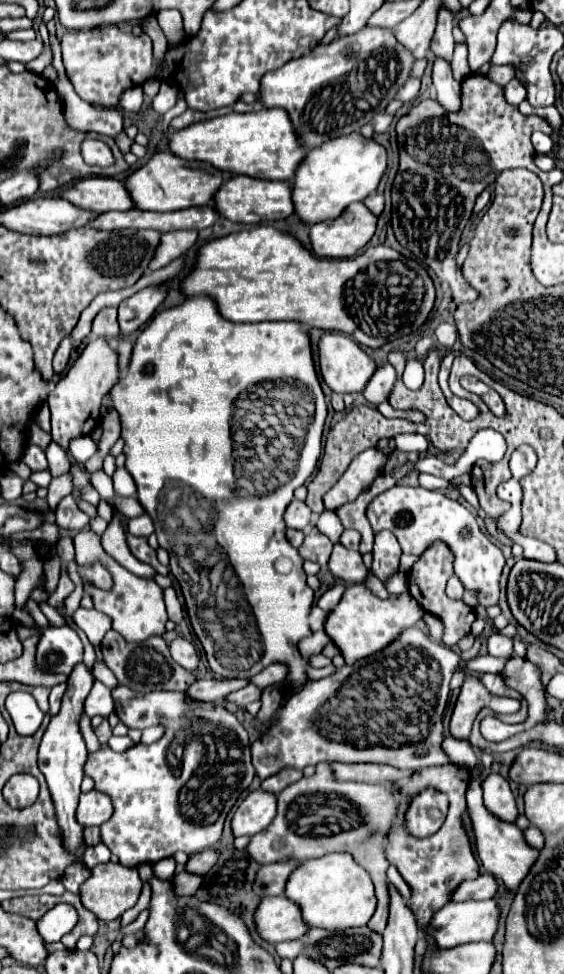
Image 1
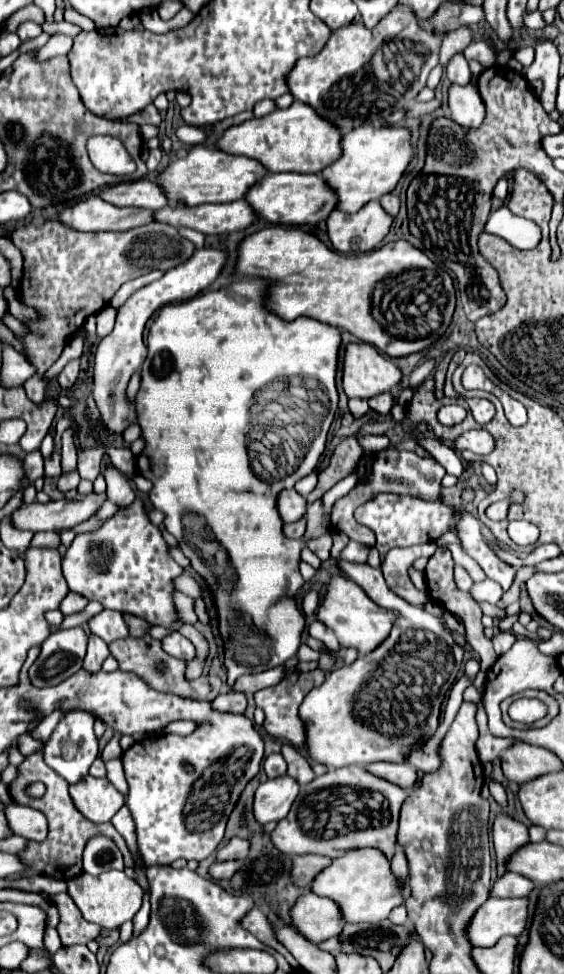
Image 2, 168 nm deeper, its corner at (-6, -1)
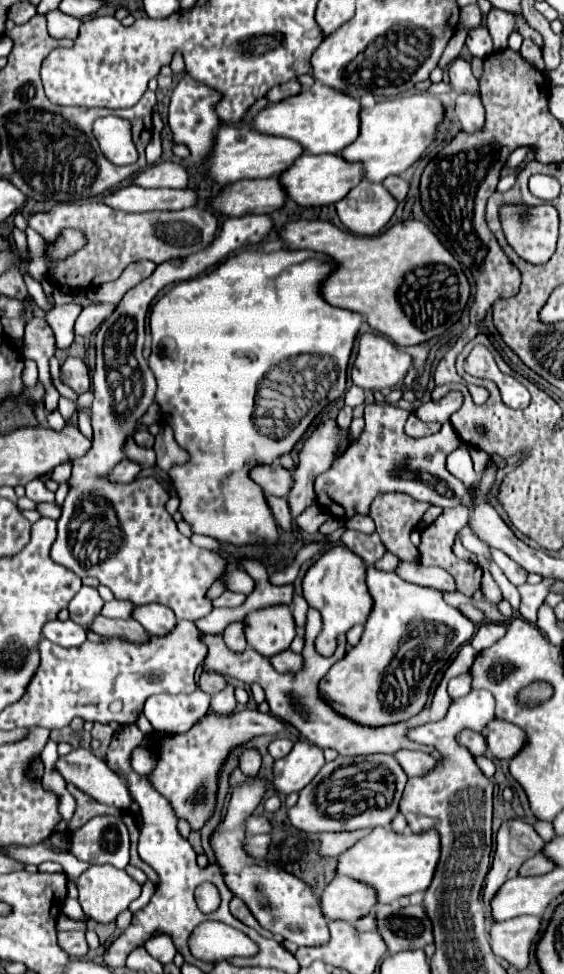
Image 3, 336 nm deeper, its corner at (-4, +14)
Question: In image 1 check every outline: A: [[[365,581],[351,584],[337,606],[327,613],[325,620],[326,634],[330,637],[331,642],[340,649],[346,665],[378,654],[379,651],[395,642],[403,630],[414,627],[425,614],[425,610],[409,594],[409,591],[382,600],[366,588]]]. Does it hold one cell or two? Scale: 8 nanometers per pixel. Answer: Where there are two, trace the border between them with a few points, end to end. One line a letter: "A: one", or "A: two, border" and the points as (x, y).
A: one

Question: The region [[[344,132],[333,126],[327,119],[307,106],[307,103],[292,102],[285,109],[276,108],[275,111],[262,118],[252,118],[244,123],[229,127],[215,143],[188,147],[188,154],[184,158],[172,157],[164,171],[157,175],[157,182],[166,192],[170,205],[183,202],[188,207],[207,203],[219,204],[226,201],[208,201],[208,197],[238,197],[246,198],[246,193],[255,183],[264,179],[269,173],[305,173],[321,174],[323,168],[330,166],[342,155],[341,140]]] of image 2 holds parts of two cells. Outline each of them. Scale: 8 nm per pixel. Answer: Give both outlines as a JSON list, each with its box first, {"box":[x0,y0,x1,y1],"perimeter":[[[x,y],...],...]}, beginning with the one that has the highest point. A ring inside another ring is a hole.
[{"box":[214,100,343,174],"perimeter":[[[295,100],[290,107],[276,108],[275,111],[265,117],[252,118],[244,123],[229,127],[221,135],[221,138],[216,139],[214,145],[229,155],[243,155],[259,161],[261,166],[266,167],[269,173],[321,174],[323,168],[330,166],[342,155],[341,140],[343,134],[343,131],[327,122],[327,119],[320,116],[312,106],[307,106],[307,103]]]},{"box":[157,143,268,207],"perimeter":[[[214,143],[188,147],[184,158],[172,157],[164,171],[157,175],[157,182],[166,192],[170,205],[183,202],[188,207],[207,203],[219,204],[226,201],[208,201],[208,197],[238,197],[246,198],[246,193],[255,183],[268,176],[266,167],[259,161],[243,155],[229,155],[218,149]]]}]

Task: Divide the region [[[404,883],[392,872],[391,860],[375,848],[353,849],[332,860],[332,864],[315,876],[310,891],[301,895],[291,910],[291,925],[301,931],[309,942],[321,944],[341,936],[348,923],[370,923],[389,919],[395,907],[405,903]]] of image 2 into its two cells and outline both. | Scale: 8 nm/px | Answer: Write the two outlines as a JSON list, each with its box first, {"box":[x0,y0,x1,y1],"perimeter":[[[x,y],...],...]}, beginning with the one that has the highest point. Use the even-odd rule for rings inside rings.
[{"box":[310,848,405,924],"perimeter":[[[375,848],[353,849],[332,860],[332,864],[315,876],[310,891],[321,897],[332,899],[342,911],[345,924],[370,923],[389,919],[395,907],[405,903],[402,895],[404,883],[392,872],[391,860]]]},{"box":[290,891,345,944],"perimeter":[[[311,891],[296,900],[290,922],[314,944],[341,936],[345,927],[342,911],[337,903]]]}]

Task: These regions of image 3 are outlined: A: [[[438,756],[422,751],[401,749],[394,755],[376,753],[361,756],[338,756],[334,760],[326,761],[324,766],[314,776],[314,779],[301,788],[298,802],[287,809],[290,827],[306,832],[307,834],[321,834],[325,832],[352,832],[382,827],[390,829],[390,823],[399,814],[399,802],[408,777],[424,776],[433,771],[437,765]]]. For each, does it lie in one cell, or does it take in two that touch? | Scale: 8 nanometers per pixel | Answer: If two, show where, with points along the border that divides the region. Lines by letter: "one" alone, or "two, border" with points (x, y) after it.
A: two, border (394, 755), (393, 758), (409, 776)

